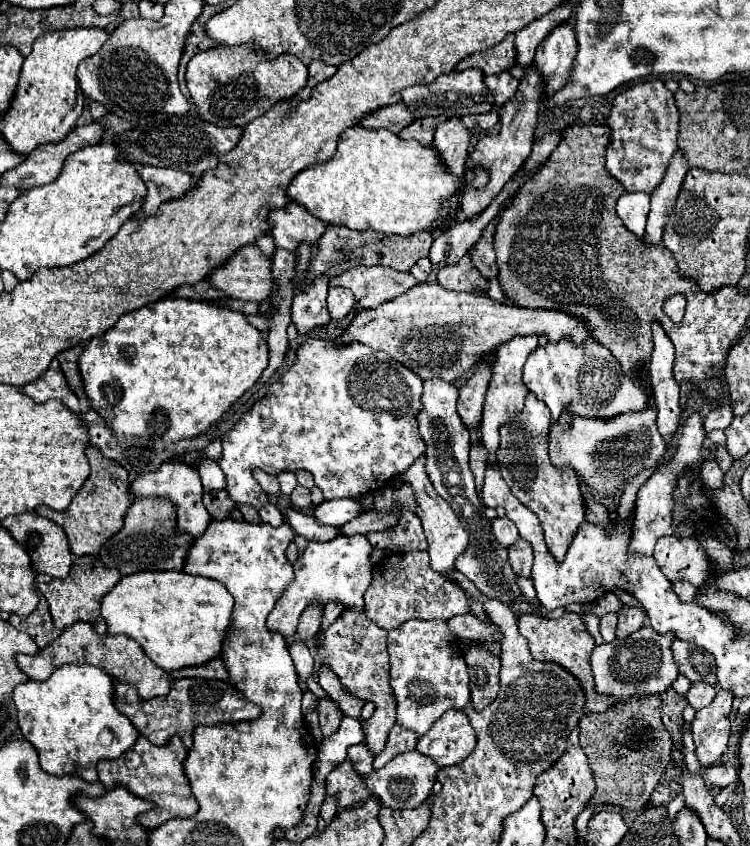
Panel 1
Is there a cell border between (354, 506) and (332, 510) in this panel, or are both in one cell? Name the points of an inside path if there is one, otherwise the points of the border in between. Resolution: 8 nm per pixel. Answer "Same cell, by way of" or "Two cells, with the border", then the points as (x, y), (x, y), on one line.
Same cell, by way of (343, 506)

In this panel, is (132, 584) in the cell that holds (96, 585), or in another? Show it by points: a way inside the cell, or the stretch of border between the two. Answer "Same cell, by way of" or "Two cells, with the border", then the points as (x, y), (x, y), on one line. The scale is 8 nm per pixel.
Two cells, with the border (107, 634), (107, 625), (101, 614), (102, 597), (123, 576)

